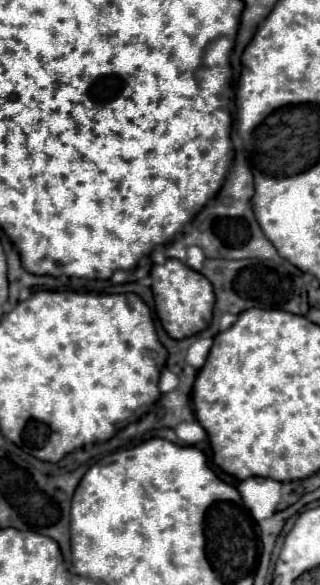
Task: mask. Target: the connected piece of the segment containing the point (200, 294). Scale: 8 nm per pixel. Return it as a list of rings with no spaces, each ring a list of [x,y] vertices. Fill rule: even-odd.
[[[167,259],[163,265],[155,265],[151,269],[153,295],[155,295],[155,311],[161,319],[165,331],[173,339],[185,339],[201,333],[211,323],[211,313],[215,305],[215,293],[209,279],[193,269],[189,269],[179,259]]]

